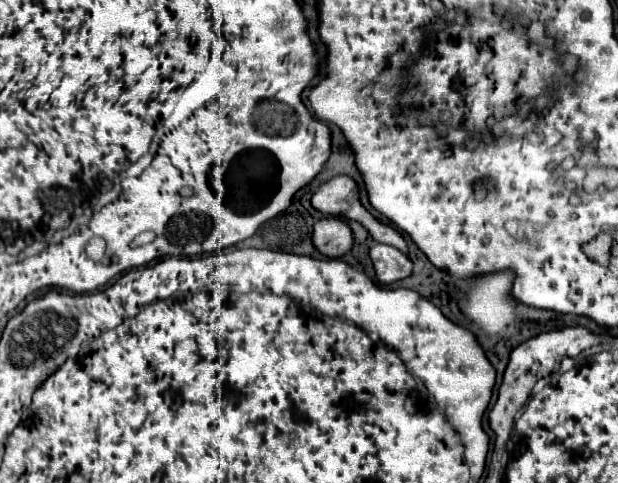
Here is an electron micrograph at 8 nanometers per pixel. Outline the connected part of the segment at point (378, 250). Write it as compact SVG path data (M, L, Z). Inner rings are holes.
M374 244L370 248L370 258L376 270L376 278L382 284L398 282L412 272L412 260L394 246L388 244Z

